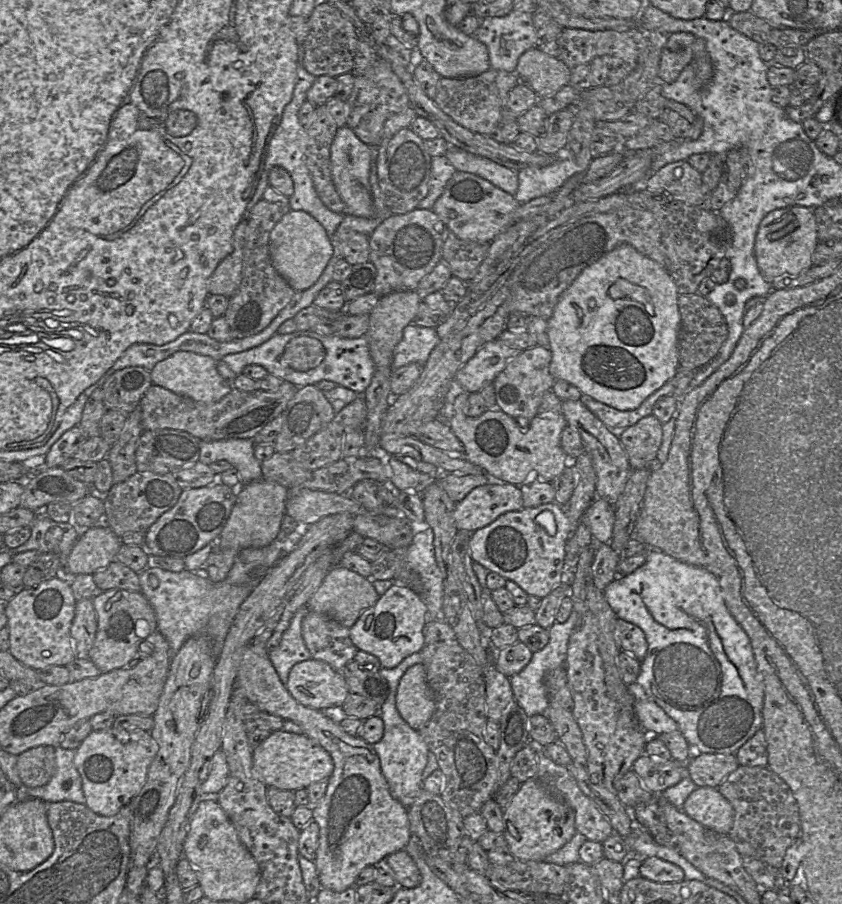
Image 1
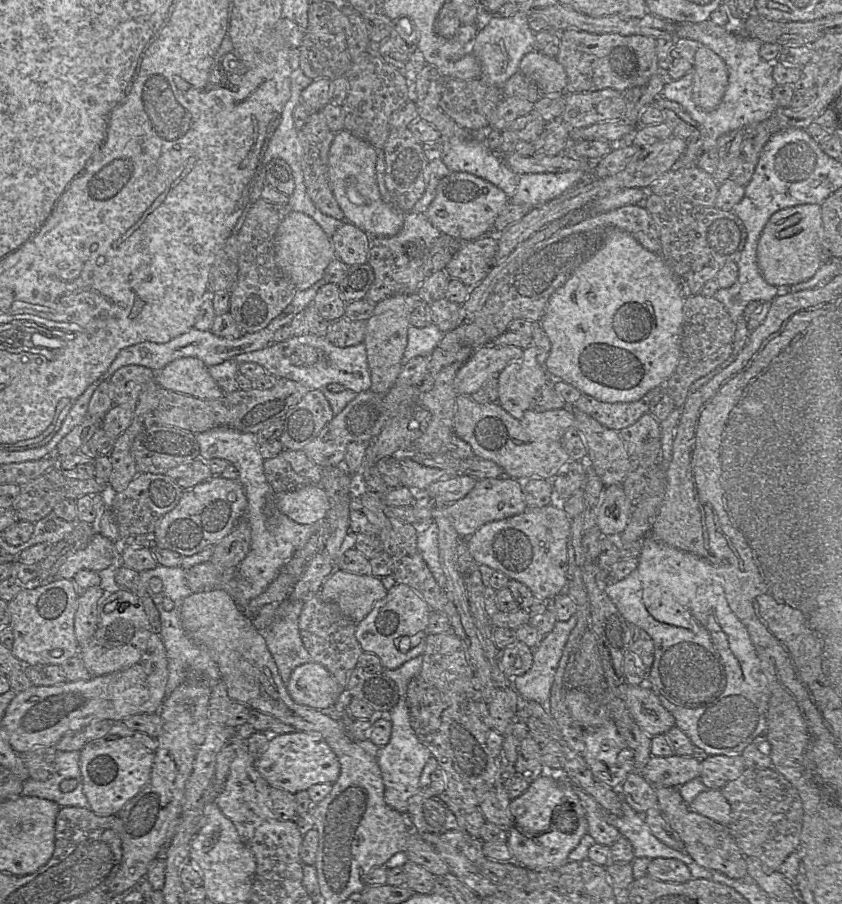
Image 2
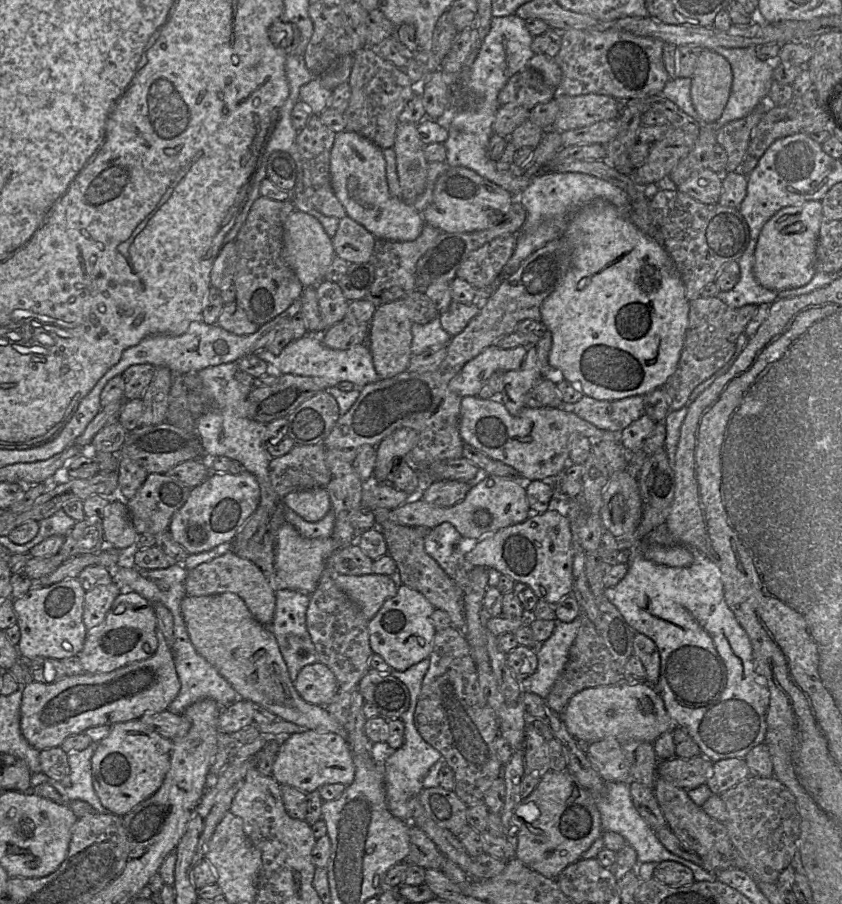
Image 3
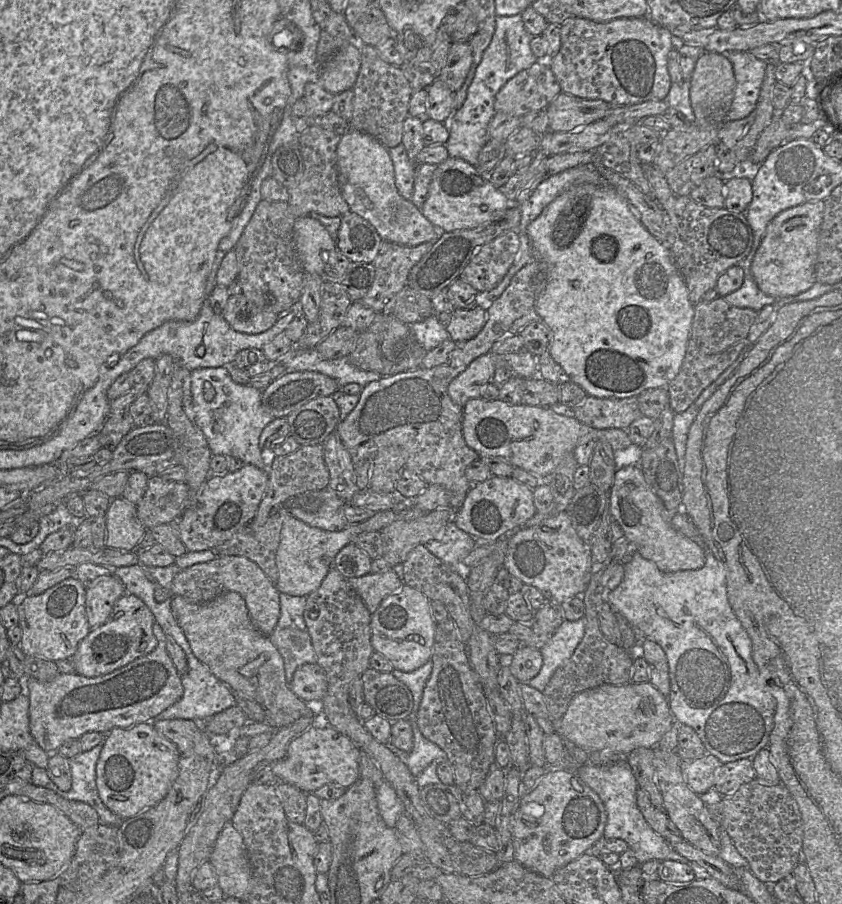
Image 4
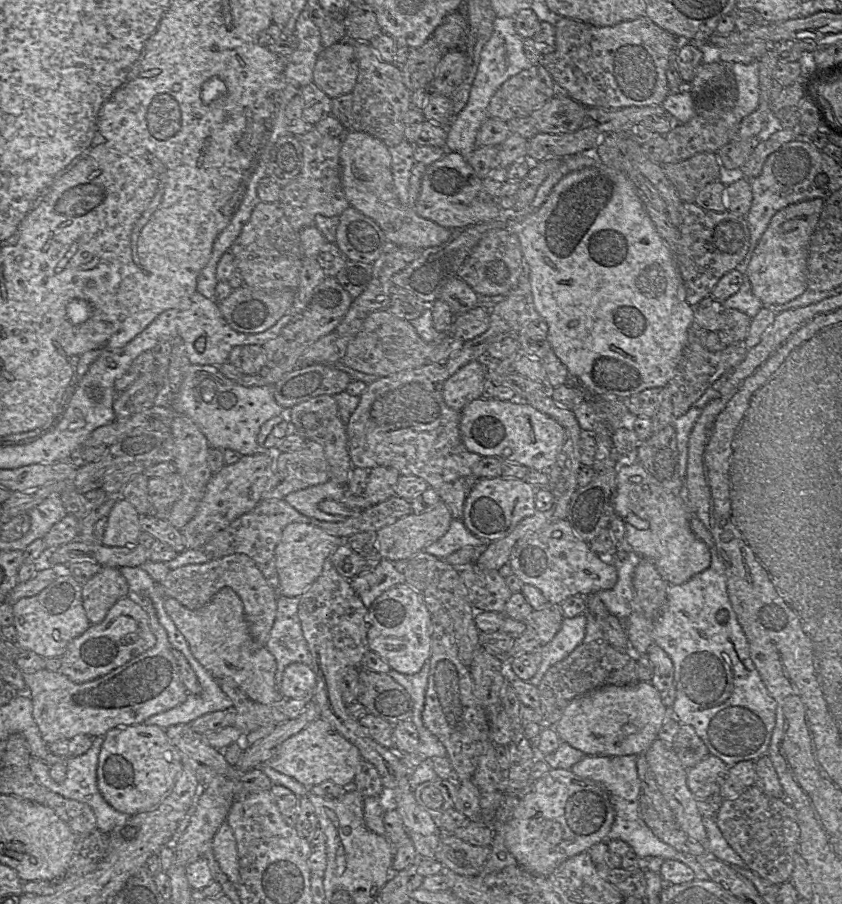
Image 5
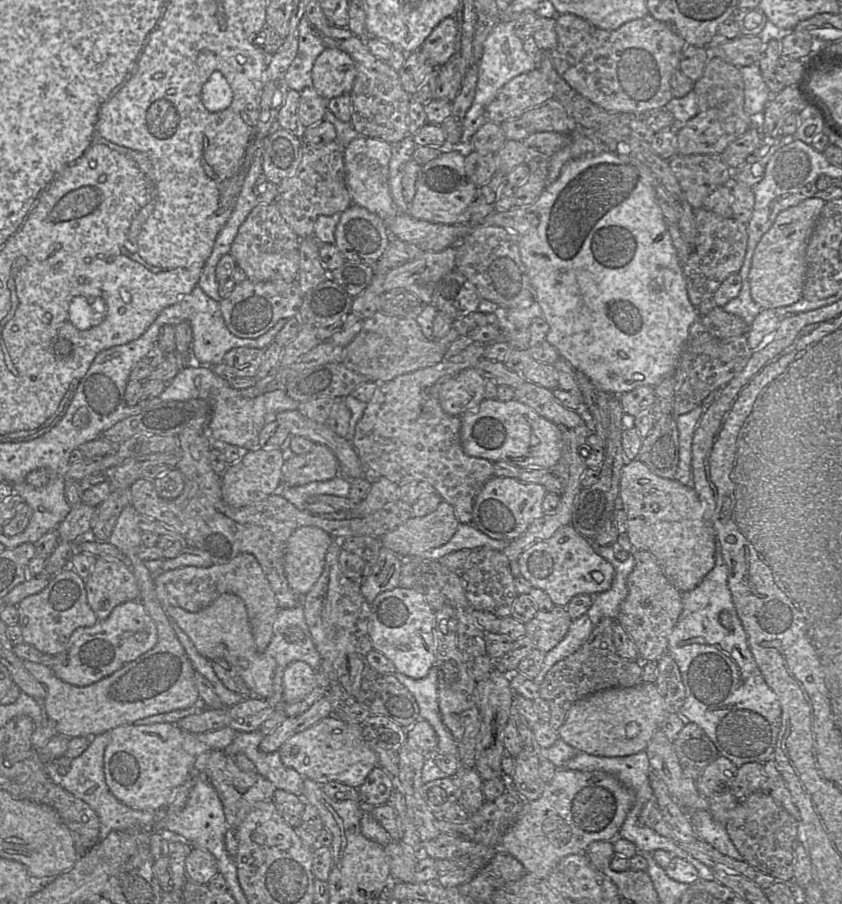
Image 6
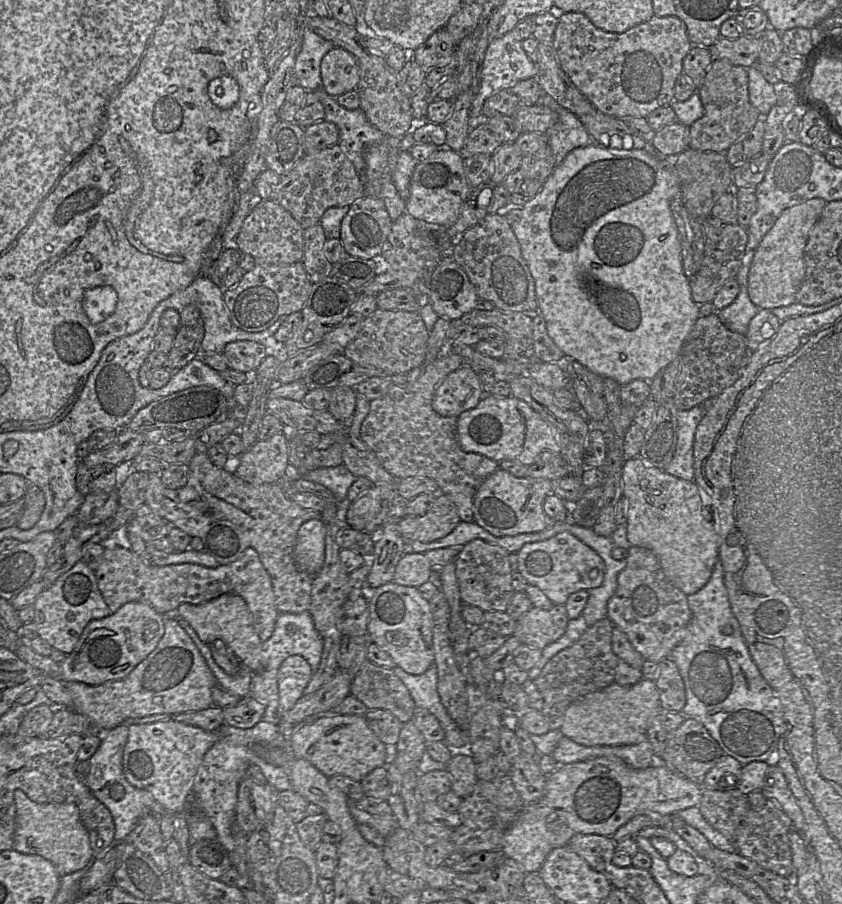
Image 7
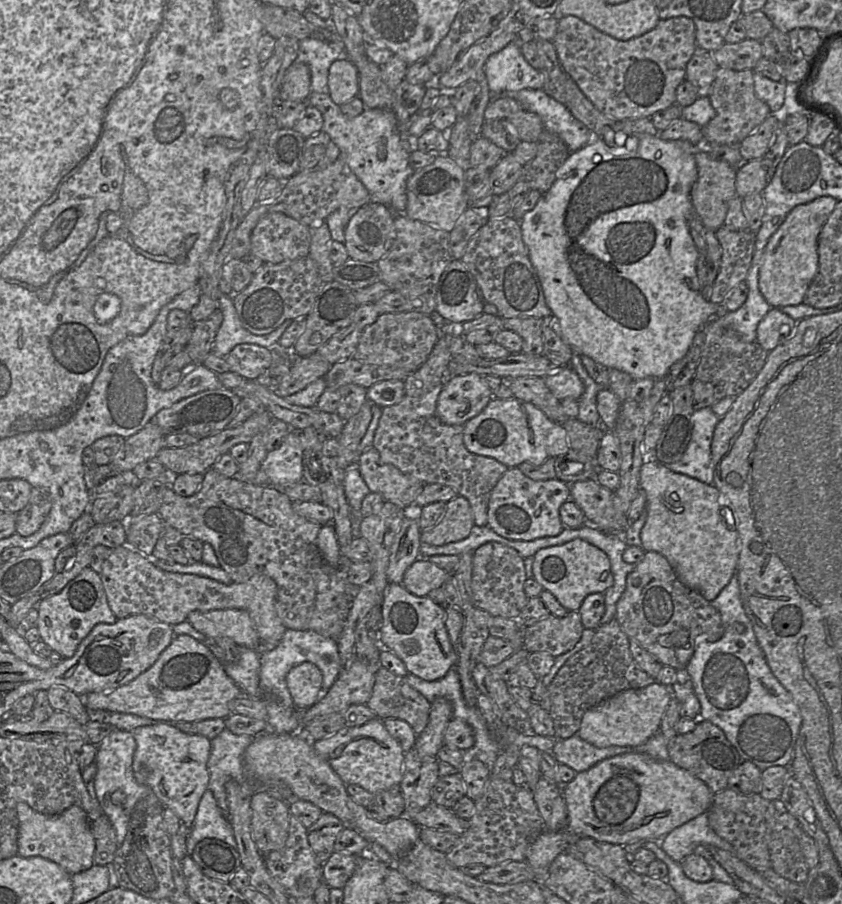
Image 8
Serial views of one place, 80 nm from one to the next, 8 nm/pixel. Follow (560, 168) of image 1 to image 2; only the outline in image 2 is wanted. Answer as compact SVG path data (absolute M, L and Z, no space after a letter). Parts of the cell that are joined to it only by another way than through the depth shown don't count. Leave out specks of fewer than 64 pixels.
M570 170L560 173L530 173L520 175L517 191L511 198L511 201L516 205L531 207L541 206L577 185L587 174L591 173L580 170Z

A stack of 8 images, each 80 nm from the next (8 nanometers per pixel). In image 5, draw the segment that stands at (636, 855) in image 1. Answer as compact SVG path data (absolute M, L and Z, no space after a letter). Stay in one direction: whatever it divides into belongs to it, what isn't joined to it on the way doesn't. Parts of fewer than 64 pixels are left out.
M639 755L625 756L584 756L571 767L571 771L579 777L589 778L600 783L609 793L614 808L615 819L604 842L612 840L626 842L631 850L641 859L660 857L664 860L676 860L687 865L695 874L695 879L706 881L709 876L695 858L677 851L670 845L657 838L646 825L640 815L639 799L642 794L641 783L637 772L637 757Z

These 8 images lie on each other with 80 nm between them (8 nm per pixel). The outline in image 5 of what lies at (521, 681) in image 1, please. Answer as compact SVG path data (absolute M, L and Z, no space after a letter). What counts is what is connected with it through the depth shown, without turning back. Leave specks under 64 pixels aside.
M585 613L574 618L564 618L561 629L555 637L539 649L542 661L537 673L528 682L537 686L552 665L568 657L583 641L586 626Z

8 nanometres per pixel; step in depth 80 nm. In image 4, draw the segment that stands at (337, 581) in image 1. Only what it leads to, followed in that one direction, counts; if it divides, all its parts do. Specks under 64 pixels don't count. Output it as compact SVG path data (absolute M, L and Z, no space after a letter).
M392 567L383 572L371 572L361 577L348 578L347 582L360 596L371 614L386 596L398 592L404 585Z

